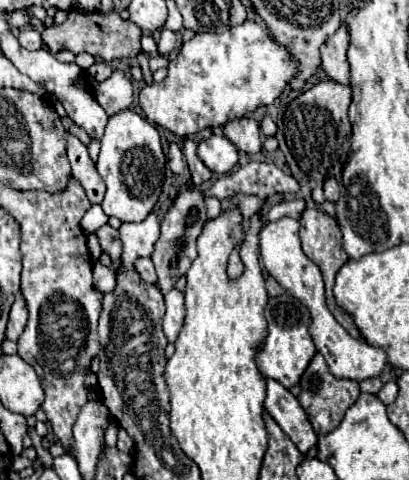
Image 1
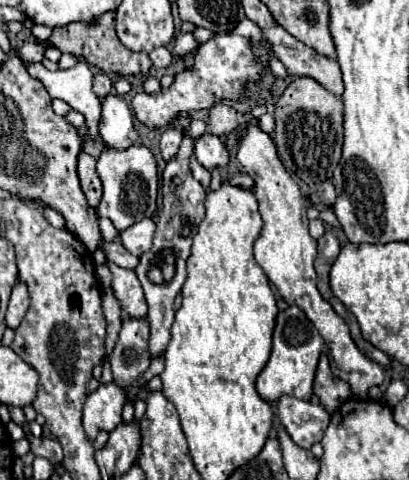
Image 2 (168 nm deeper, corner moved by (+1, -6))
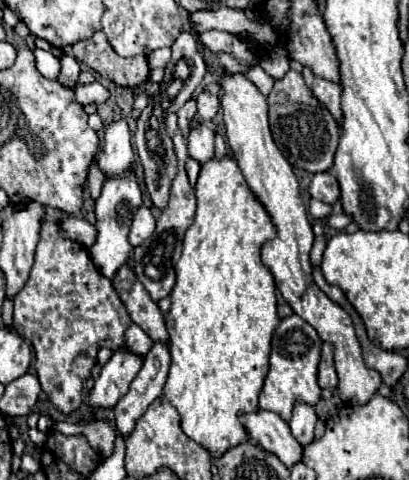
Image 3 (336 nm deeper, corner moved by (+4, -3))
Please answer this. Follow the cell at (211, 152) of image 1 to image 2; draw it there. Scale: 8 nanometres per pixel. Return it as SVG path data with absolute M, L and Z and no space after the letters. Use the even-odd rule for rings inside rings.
M205 133L195 141L195 157L205 169L213 169L227 165L229 153L217 135Z

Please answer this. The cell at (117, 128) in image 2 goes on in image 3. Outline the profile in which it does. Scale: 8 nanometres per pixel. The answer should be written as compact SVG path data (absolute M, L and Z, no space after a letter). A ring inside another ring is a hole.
M118 118L104 128L104 146L100 148L96 162L106 176L114 176L116 172L124 172L132 166L132 134L124 118Z

